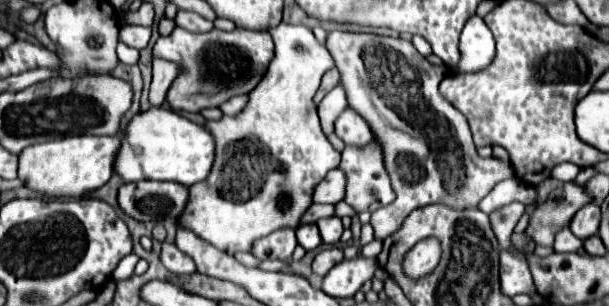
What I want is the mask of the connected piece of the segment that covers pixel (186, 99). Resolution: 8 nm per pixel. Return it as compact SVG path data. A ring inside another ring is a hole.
M177 26L169 36L159 38L155 42L153 56L165 58L165 60L175 60L177 64L181 64L185 68L181 72L181 76L177 76L177 80L173 80L173 84L167 92L165 100L169 102L169 106L177 112L199 112L203 108L217 108L219 104L223 104L225 100L229 100L235 94L249 94L267 72L267 66L273 58L273 40L271 40L271 34L265 30L235 28L233 32L223 32L223 30L213 28L211 32L205 32L205 34L193 34L193 32L187 32Z

